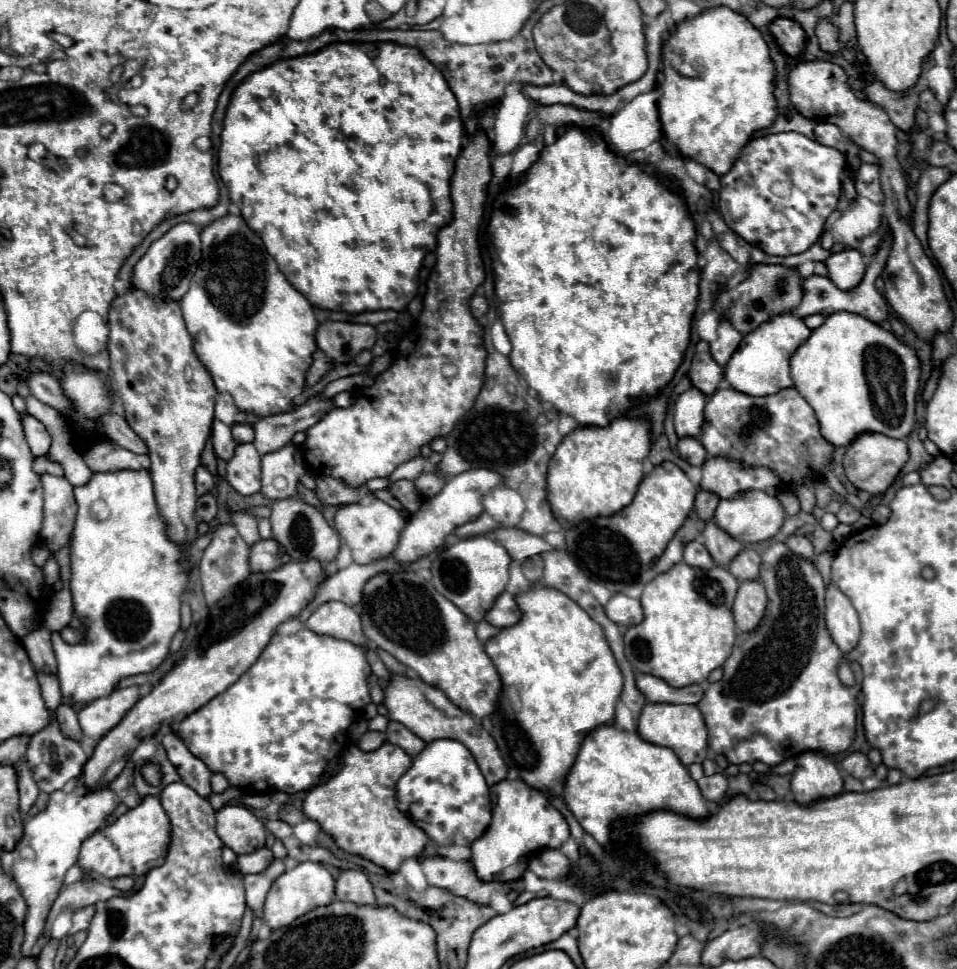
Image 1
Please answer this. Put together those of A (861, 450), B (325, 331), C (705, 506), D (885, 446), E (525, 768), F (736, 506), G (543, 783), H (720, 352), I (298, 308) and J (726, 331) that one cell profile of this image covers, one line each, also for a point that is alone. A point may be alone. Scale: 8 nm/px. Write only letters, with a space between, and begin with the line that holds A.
A D
B
C
E G
F
H J
I

